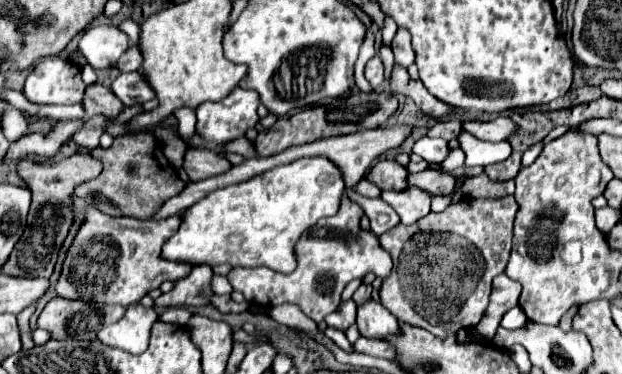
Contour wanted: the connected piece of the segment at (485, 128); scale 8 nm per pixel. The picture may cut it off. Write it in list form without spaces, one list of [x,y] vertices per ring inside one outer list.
[[[498,116],[492,122],[478,122],[478,120],[462,122],[462,128],[470,132],[472,136],[486,140],[486,142],[500,142],[512,136],[512,132],[516,132],[516,124],[512,124],[512,120],[504,116]]]

